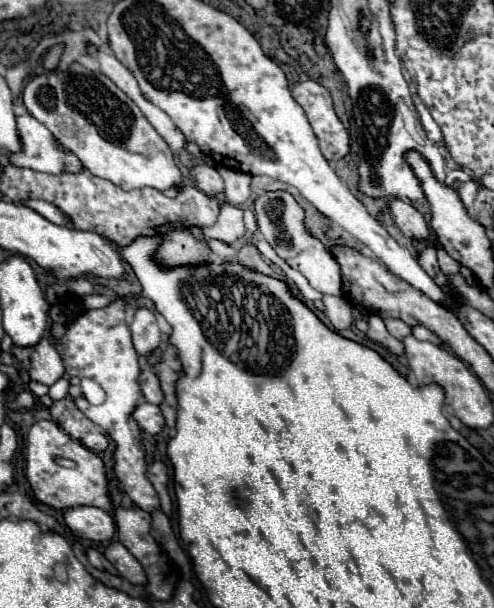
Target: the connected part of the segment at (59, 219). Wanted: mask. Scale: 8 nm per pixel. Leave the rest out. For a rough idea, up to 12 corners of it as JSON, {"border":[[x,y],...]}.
{"border":[[39,199],[21,201],[55,225],[67,225],[69,221],[53,203]]}

